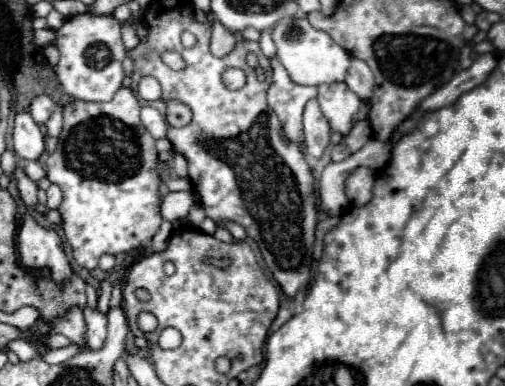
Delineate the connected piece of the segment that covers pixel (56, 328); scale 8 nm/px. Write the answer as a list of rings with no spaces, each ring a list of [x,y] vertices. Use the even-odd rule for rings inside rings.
[[[74,305],[62,315],[56,315],[46,321],[50,327],[50,333],[60,333],[70,339],[72,345],[76,345],[80,351],[86,351],[86,325],[84,325],[84,307]]]

